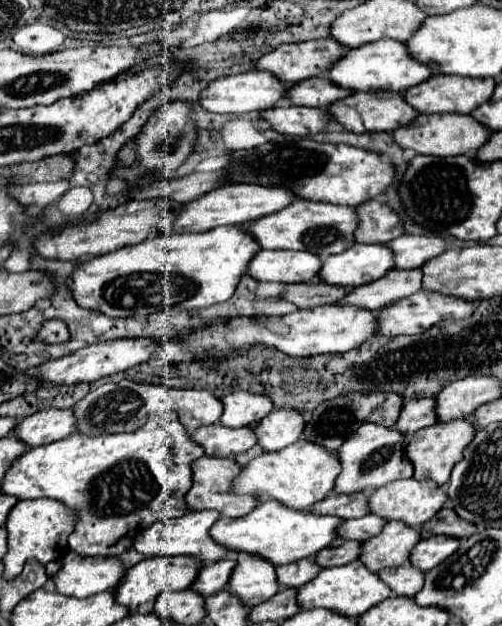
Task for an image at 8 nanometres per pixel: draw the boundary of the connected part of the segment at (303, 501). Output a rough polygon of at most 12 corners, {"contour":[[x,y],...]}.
{"contour":[[301,439],[249,461],[231,493],[307,511],[341,465]]}

